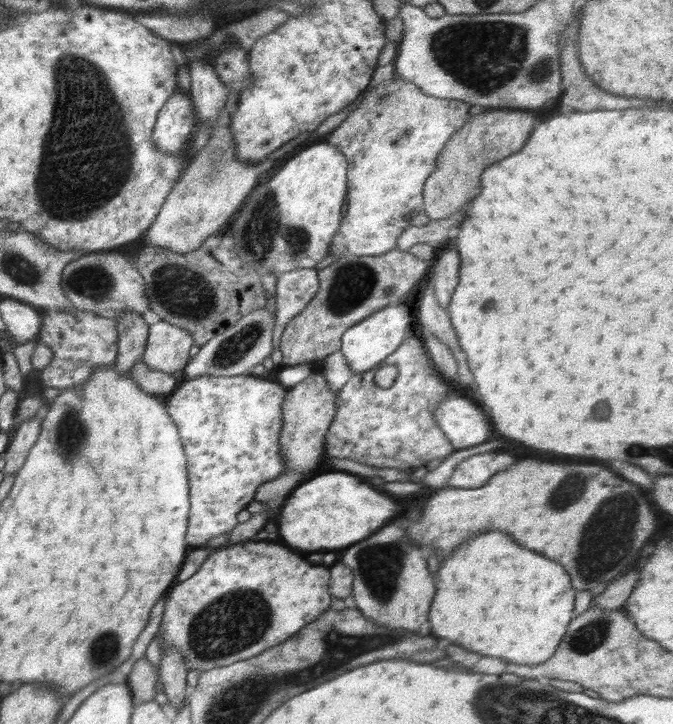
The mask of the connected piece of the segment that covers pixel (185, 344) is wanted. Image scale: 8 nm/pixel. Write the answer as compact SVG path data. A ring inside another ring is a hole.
M165 320L149 326L147 345L142 354L143 361L155 371L169 372L175 375L176 372L182 372L183 368L191 359L190 349L194 346L193 337L190 333L178 326L169 324Z

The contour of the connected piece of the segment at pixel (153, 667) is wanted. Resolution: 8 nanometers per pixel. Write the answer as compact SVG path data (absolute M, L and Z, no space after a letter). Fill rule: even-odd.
M141 656L129 672L126 684L133 694L135 705L152 701L160 689L158 682L158 665L155 660Z

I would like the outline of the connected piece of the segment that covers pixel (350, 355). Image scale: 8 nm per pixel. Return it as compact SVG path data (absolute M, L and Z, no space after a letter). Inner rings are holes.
M400 302L398 305L386 305L348 328L341 337L340 350L353 374L369 371L390 356L410 334L410 325L410 311L404 303Z

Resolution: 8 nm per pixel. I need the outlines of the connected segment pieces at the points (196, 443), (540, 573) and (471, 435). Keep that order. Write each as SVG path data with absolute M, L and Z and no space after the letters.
M251 374L238 376L199 376L187 379L172 392L166 406L177 426L187 458L189 480L189 519L185 534L186 543L195 548L205 546L214 536L232 530L239 522L236 514L254 500L256 488L268 480L280 476L285 460L279 447L282 428L281 409L288 389L278 382L254 377Z
M482 532L478 536L474 536L472 540L462 542L448 558L442 560L438 572L434 574L436 592L432 599L428 611L428 623L426 632L432 636L444 636L448 640L454 640L454 644L460 644L464 648L472 652L482 654L482 656L493 656L502 658L505 662L516 664L540 664L548 660L553 652L556 652L556 647L559 645L560 639L566 632L568 623L573 619L573 610L575 607L576 589L571 585L570 575L554 560L548 560L544 556L538 556L532 550L526 550L522 546L518 546L508 534L502 532Z
M456 391L447 394L440 402L440 405L436 407L435 419L456 451L487 442L486 440L490 436L491 426L489 422L484 420L481 408L470 402L470 400L460 397L459 392Z

